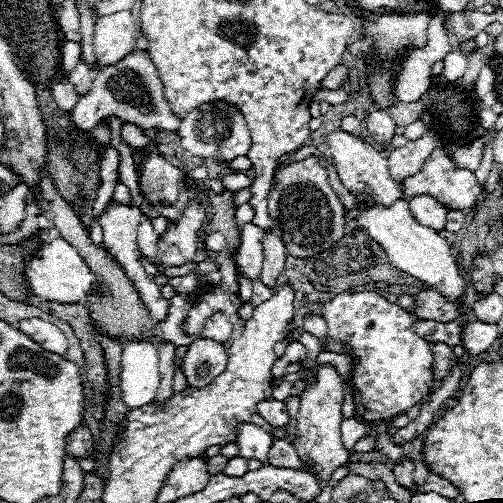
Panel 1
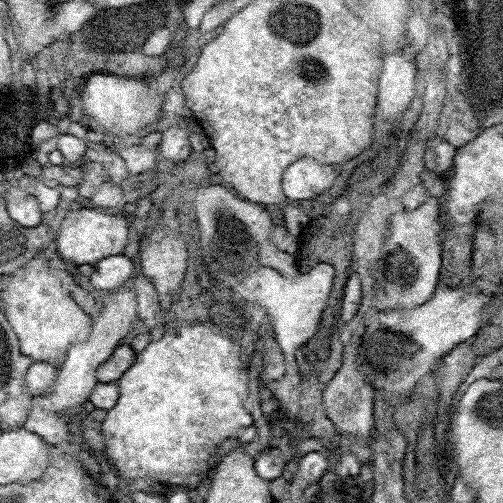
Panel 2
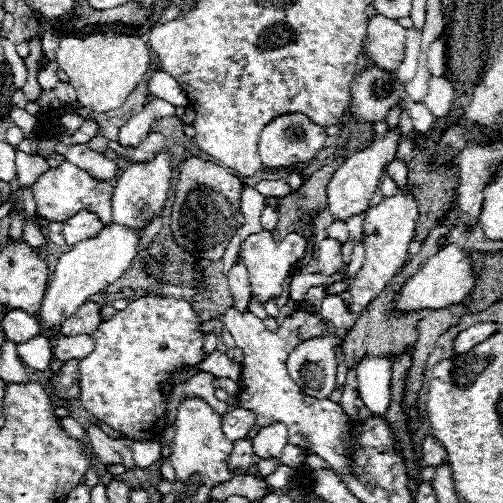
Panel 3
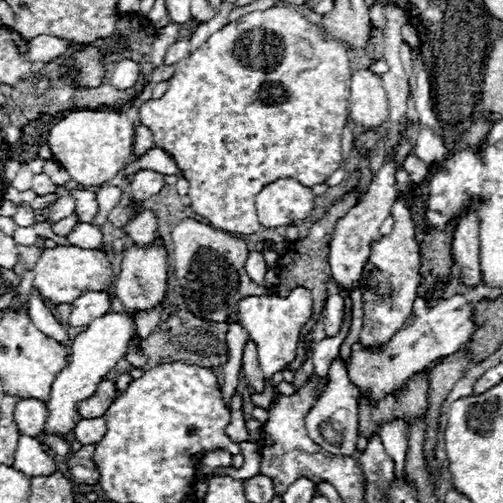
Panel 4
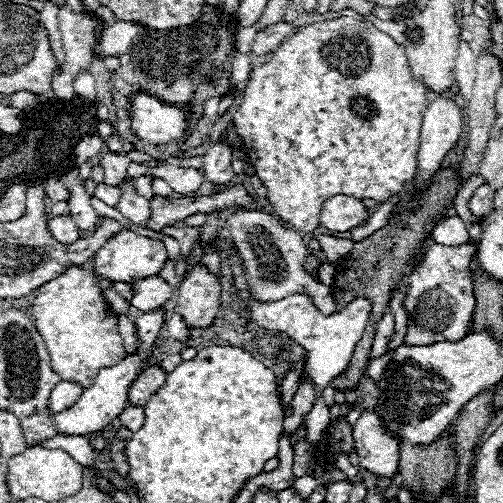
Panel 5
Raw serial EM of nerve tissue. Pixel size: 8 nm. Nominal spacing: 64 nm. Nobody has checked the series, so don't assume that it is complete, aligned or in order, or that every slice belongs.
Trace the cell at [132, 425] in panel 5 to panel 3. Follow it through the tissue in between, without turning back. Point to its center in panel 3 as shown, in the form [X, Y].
[67, 347]

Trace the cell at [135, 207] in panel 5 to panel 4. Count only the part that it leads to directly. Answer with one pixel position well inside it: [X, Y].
[84, 236]

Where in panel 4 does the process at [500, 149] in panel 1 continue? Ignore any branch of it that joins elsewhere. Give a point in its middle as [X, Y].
[1, 249]

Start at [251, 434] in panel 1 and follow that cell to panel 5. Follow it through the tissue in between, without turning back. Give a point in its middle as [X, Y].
[338, 494]

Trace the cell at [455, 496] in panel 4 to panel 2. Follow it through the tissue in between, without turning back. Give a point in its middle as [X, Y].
[463, 497]

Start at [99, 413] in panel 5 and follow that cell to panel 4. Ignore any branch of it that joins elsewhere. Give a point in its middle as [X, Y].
[95, 353]

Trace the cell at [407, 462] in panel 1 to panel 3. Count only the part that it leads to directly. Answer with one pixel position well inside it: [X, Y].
[118, 493]

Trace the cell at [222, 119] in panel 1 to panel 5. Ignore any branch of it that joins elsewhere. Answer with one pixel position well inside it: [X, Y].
[341, 214]

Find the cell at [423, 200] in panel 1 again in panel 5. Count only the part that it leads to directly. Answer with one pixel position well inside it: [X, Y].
[149, 294]

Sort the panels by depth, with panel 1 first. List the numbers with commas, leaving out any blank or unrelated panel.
1, 3, 4, 2, 5

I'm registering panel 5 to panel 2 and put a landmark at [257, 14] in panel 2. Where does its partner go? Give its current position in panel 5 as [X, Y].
[307, 44]

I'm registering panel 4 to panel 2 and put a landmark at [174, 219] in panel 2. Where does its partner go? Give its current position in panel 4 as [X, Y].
[150, 252]

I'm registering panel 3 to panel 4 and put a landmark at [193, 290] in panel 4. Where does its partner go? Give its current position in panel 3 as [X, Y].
[189, 222]

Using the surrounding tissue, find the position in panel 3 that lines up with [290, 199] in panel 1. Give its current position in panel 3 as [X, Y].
[219, 207]

